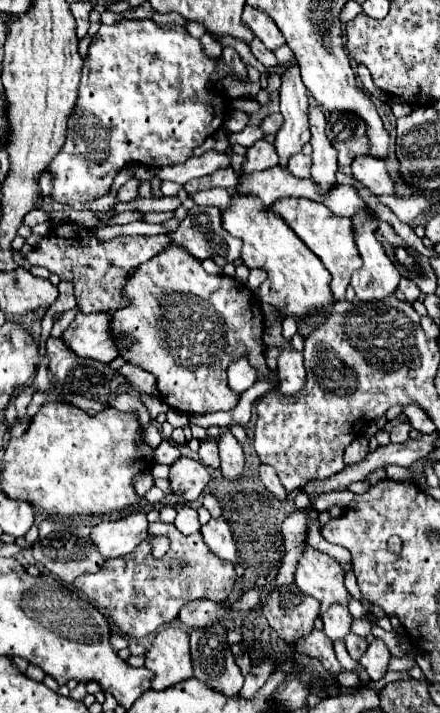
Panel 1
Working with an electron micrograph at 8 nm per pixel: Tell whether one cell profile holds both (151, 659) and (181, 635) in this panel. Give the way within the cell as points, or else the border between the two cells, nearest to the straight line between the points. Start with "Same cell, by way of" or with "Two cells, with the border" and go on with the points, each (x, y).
Same cell, by way of (162, 641)

